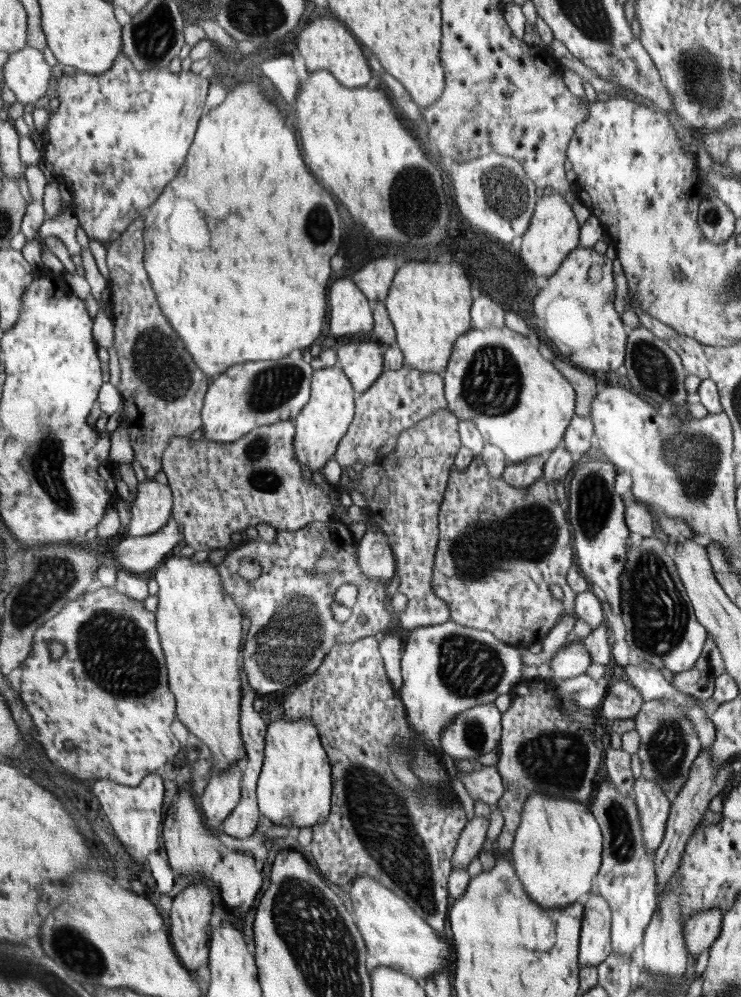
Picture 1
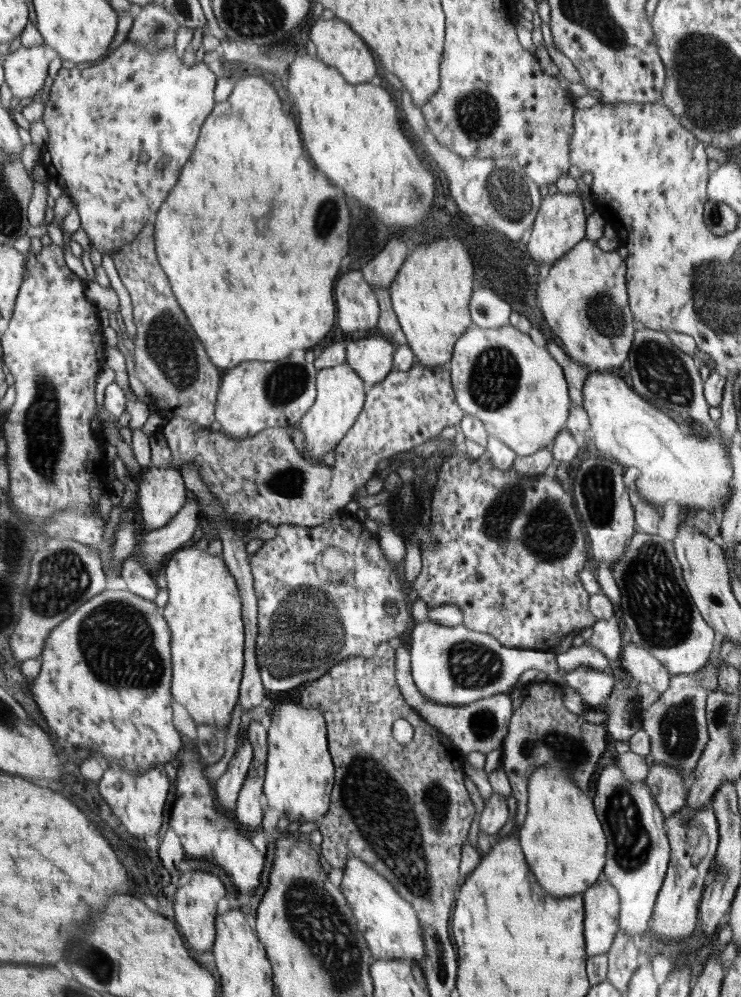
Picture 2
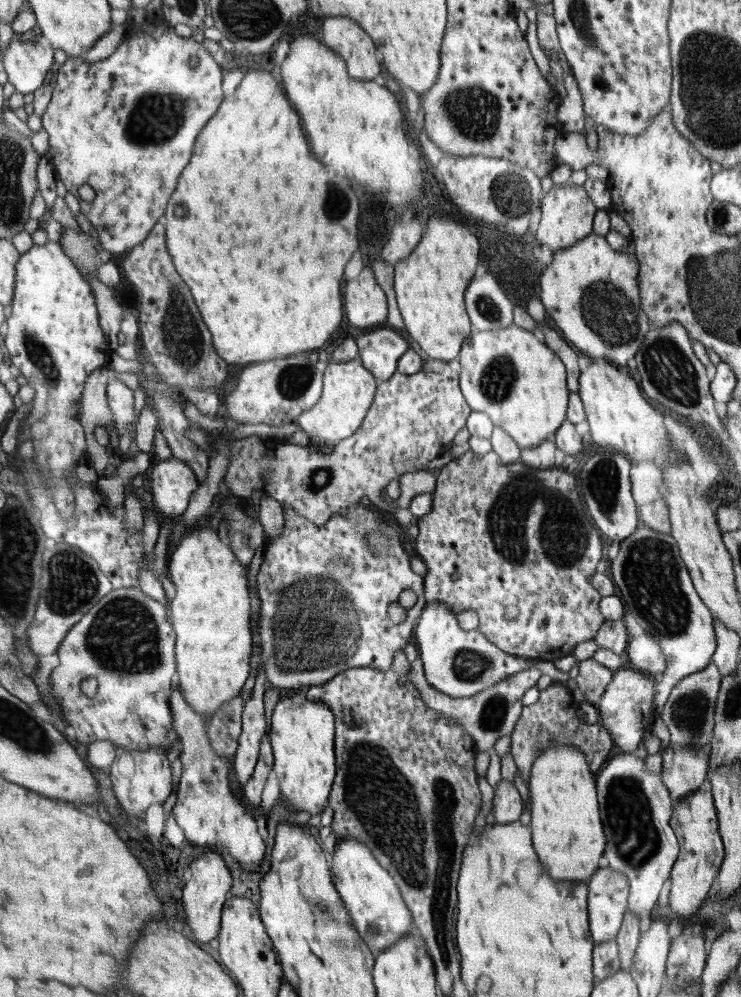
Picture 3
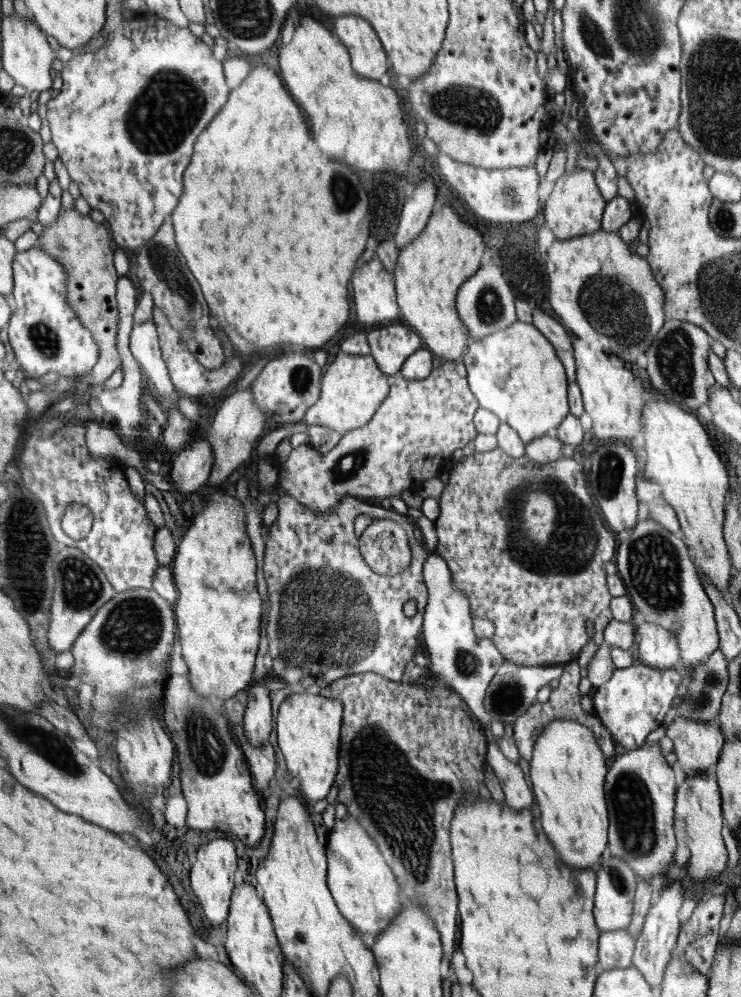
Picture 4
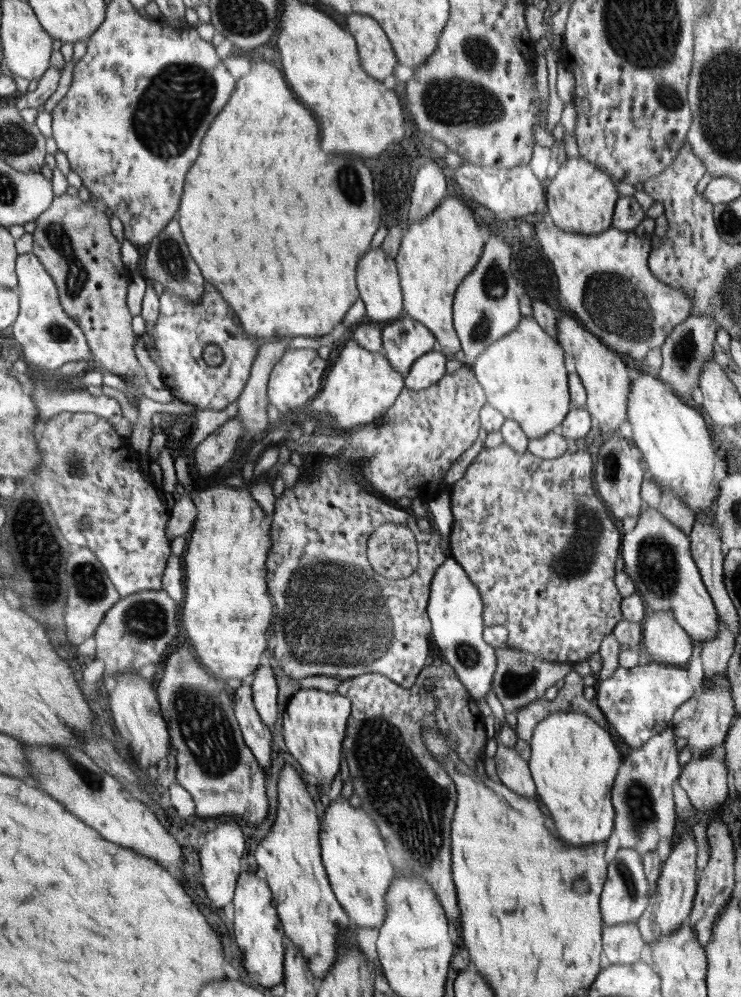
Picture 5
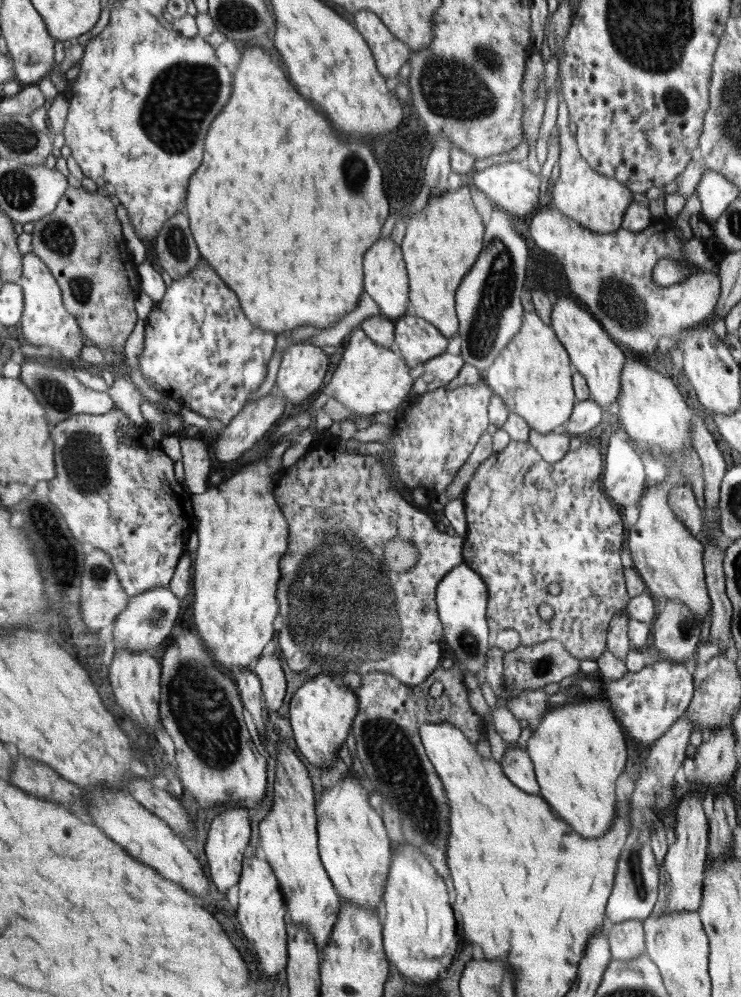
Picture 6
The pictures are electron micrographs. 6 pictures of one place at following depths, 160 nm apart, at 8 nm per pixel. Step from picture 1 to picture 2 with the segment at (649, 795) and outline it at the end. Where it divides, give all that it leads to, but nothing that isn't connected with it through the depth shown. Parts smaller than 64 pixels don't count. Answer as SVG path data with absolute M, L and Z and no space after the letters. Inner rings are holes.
M654 762L644 784L650 788L666 819L685 807L690 781L686 781L674 767Z

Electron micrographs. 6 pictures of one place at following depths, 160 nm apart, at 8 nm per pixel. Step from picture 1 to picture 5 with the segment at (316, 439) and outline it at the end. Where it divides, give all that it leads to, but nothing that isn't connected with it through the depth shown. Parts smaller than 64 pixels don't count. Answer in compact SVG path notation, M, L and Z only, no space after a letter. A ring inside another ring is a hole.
M351 339L345 343L344 349L342 349L336 362L328 372L324 386L322 386L317 396L313 398L308 410L312 414L328 414L328 416L332 416L334 418L333 427L339 430L344 428L354 429L354 426L358 426L358 424L366 426L379 419L395 403L397 396L405 387L404 379L402 374L392 368L384 352L366 350L354 339Z

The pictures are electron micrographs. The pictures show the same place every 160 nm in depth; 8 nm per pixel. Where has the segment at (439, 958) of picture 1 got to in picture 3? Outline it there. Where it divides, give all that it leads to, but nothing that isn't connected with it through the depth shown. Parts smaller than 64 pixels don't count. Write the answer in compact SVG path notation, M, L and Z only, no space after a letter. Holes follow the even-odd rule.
M352 838L336 843L331 873L334 888L352 917L353 925L372 952L382 952L404 935L416 931L412 912L406 906L398 885L386 868L374 860L366 844Z

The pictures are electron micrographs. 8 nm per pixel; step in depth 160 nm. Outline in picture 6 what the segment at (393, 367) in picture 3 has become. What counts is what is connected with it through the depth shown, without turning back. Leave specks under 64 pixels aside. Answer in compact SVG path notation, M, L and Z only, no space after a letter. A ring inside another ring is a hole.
M404 315L394 320L395 339L392 348L400 352L411 368L446 351L448 339L426 319Z

